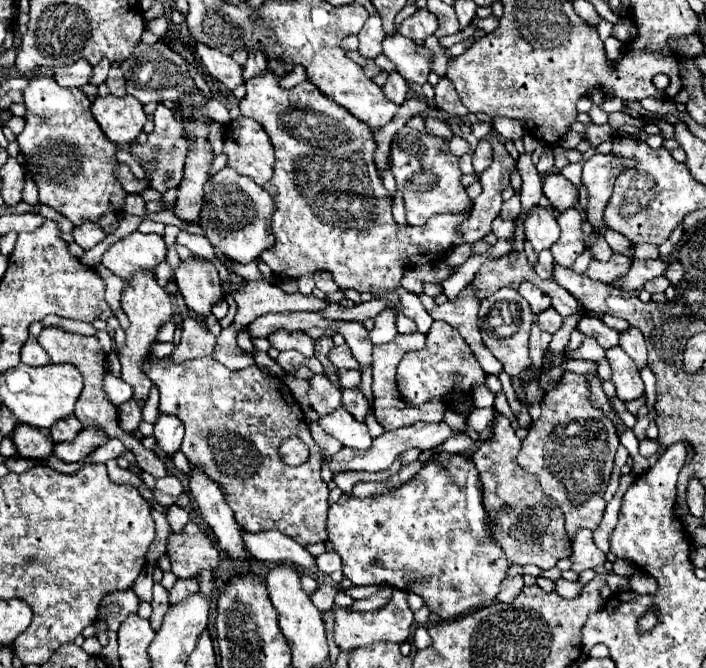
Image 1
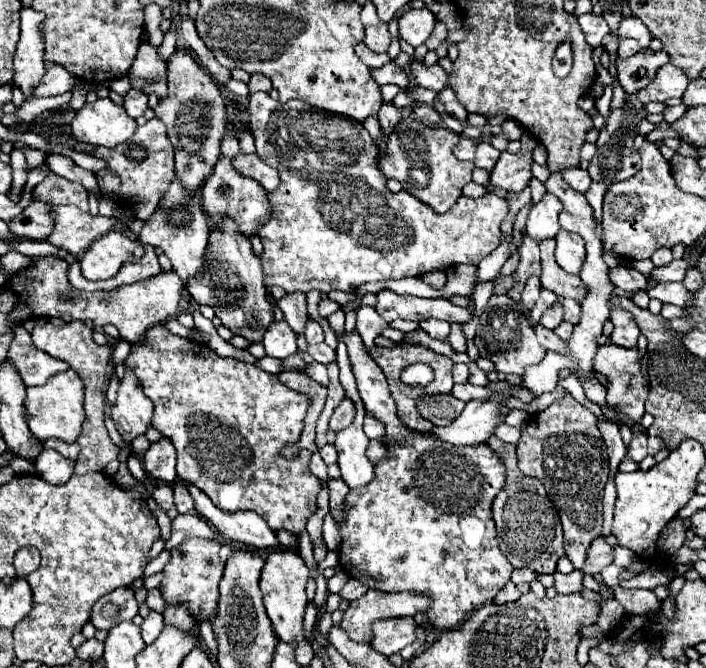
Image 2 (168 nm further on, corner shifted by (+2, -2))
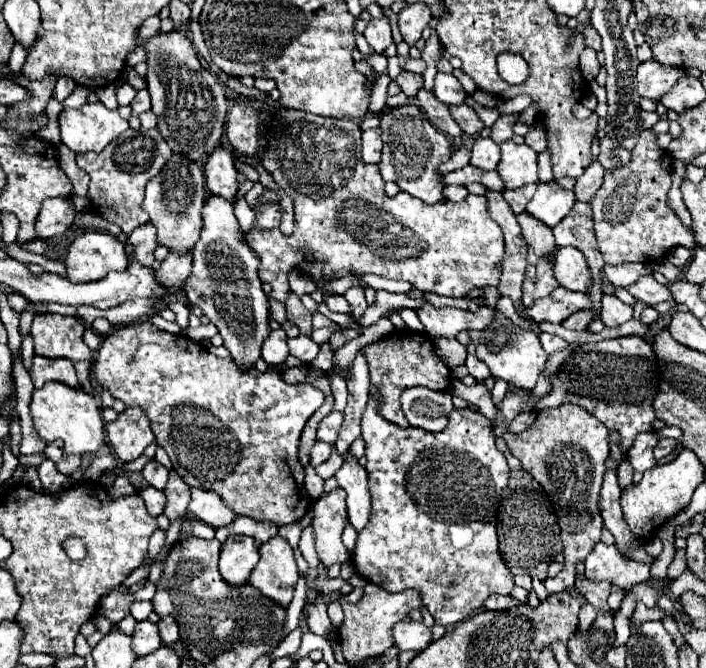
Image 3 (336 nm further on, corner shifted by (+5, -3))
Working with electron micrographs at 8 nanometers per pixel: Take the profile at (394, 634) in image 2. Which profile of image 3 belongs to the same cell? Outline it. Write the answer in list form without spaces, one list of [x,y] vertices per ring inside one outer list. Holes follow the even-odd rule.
[[[403,619],[393,627],[393,637],[395,645],[399,651],[423,651],[431,641],[431,629],[425,627],[421,621],[411,621]]]

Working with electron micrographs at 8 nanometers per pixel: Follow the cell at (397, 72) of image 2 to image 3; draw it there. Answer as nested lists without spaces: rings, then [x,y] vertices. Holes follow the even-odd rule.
[[[403,71],[395,81],[399,83],[399,87],[403,89],[403,93],[409,99],[413,99],[417,95],[417,91],[423,87],[423,77],[415,75],[415,73],[407,73],[407,71]]]

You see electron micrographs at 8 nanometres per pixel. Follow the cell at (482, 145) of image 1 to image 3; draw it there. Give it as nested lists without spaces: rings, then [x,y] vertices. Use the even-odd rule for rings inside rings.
[[[477,137],[471,149],[471,165],[479,167],[483,171],[493,171],[501,159],[499,145],[493,139]]]

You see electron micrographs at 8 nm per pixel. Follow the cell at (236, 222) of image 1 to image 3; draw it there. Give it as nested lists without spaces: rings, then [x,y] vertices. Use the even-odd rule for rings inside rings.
[[[217,147],[205,165],[205,177],[207,177],[207,189],[213,195],[225,197],[229,201],[235,201],[237,195],[237,169],[235,169],[235,155],[223,147]]]

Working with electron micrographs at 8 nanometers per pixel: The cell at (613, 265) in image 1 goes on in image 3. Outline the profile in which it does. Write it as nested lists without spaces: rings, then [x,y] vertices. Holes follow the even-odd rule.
[[[651,275],[647,277],[641,277],[637,283],[625,287],[635,299],[647,303],[647,305],[657,305],[661,301],[673,301],[673,295],[669,291],[667,285],[661,285],[657,283]]]

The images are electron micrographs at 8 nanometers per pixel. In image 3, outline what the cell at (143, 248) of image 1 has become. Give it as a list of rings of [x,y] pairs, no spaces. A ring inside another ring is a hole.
[[[83,231],[71,245],[65,259],[71,283],[103,279],[109,271],[125,271],[125,247],[105,231]]]

